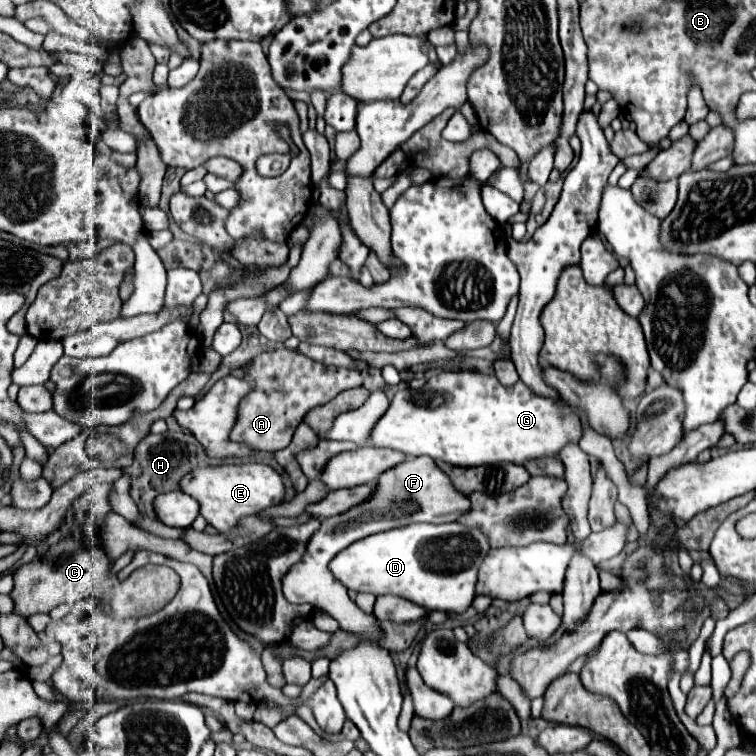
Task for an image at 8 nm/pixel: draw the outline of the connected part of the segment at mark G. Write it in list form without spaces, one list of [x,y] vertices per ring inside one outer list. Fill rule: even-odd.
[[[465,371],[433,375],[419,391],[397,391],[389,409],[369,433],[367,445],[395,449],[413,457],[427,455],[449,465],[473,467],[555,457],[563,445],[579,441],[579,437],[579,419],[565,405],[557,407],[551,399],[533,395],[521,381],[513,387],[503,387],[497,377]]]

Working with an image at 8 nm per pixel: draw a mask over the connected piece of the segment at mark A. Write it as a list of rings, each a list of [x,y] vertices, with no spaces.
[[[277,349],[255,357],[245,379],[253,383],[255,389],[239,405],[239,417],[235,429],[231,431],[231,441],[247,443],[261,451],[285,449],[309,409],[325,405],[337,393],[363,383],[361,373],[355,369],[327,367],[289,349]]]

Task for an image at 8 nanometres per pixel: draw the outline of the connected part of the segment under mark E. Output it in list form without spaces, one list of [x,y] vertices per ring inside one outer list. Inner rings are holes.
[[[259,463],[245,465],[217,465],[217,467],[197,467],[193,473],[181,479],[181,491],[189,493],[201,503],[201,515],[213,525],[219,533],[227,533],[239,525],[243,517],[259,515],[263,509],[283,503],[285,483],[281,475],[269,467]]]

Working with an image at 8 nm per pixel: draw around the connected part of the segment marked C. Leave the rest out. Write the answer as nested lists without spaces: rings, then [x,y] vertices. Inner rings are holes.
[[[81,531],[67,533],[59,543],[51,545],[41,559],[25,563],[13,573],[15,587],[11,599],[15,601],[15,613],[29,617],[33,613],[49,613],[61,603],[73,605],[81,599],[97,597],[101,599],[97,609],[103,615],[113,615],[113,619],[145,617],[163,609],[179,591],[179,575],[165,565],[147,564],[123,581],[117,575],[111,575],[111,567],[113,559],[105,555],[99,539],[89,543]]]

